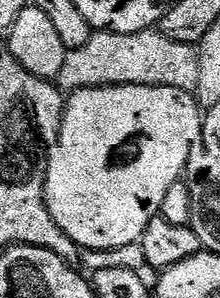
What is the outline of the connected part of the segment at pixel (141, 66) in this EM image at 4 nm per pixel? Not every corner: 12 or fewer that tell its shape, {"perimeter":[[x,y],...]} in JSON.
{"perimeter":[[98,30],[67,51],[66,94],[121,84],[193,93],[195,45]]}

